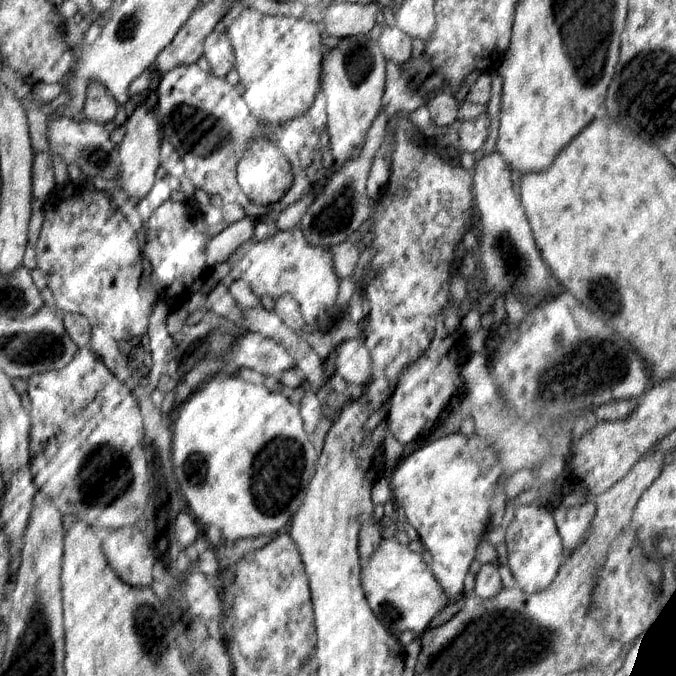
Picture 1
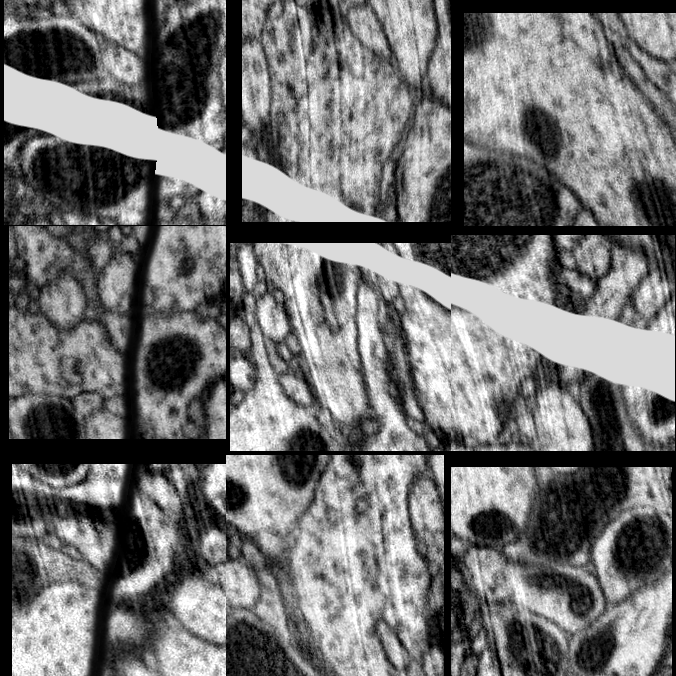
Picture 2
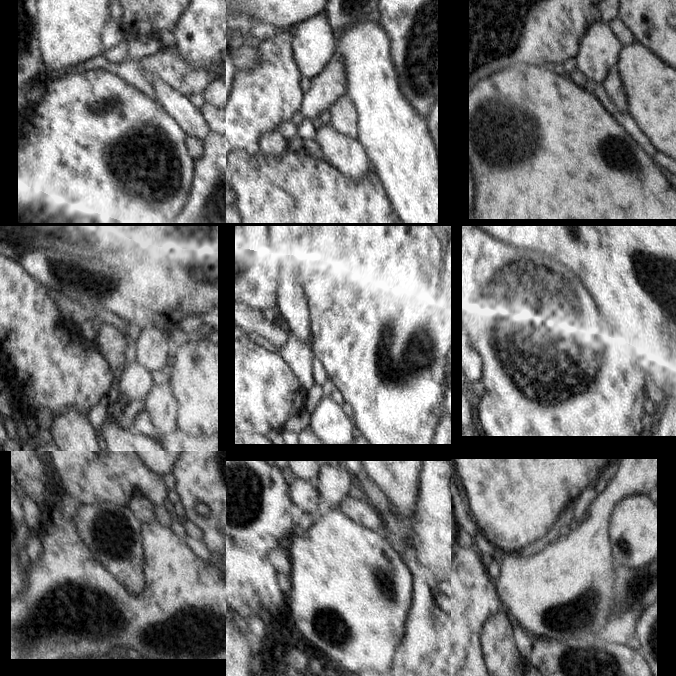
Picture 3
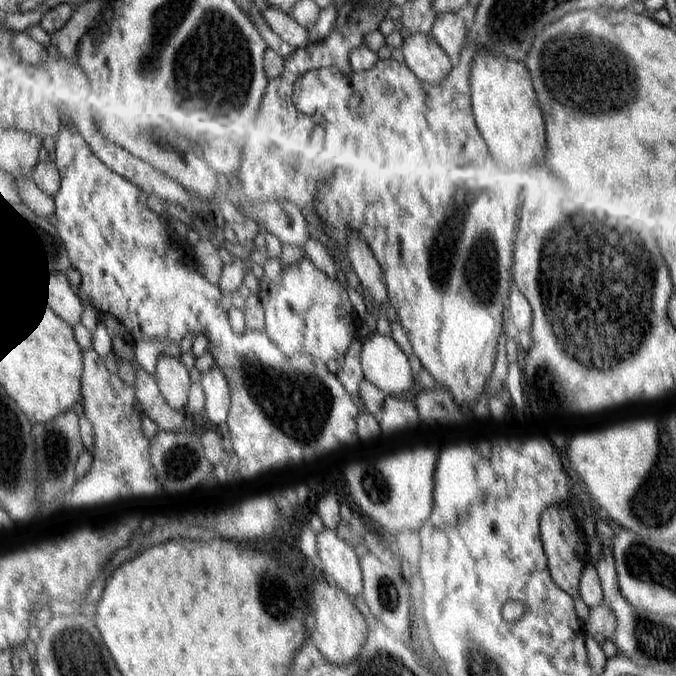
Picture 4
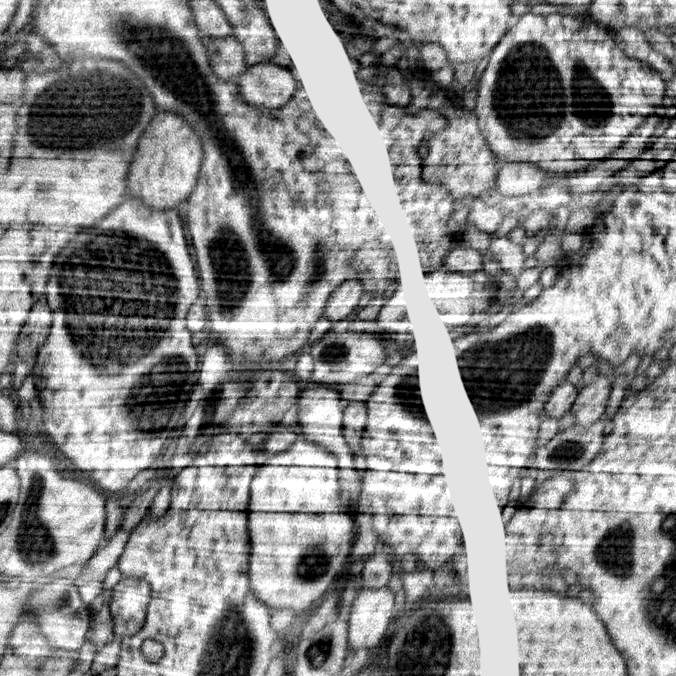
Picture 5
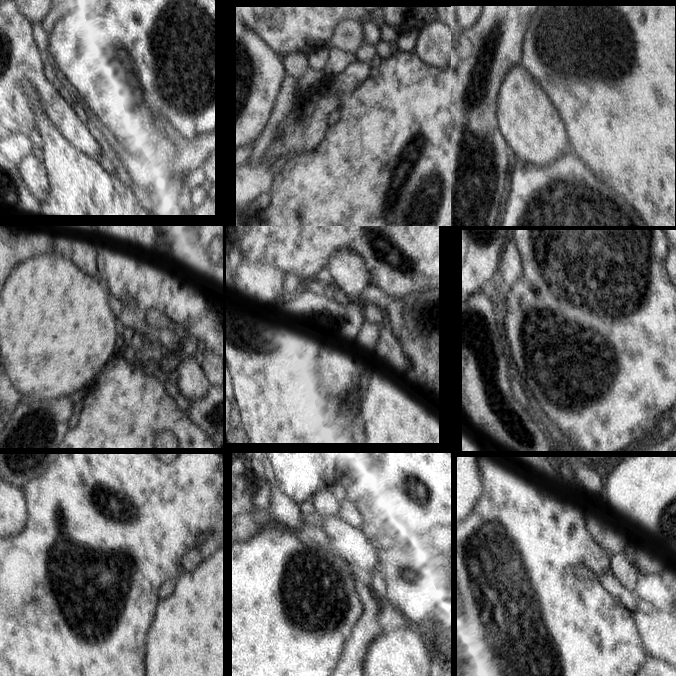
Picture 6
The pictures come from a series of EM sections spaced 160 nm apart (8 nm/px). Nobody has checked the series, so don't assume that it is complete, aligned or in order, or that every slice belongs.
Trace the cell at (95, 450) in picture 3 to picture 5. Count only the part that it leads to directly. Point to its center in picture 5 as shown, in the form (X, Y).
(590, 404)

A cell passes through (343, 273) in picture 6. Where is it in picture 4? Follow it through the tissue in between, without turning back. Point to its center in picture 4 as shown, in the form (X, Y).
(364, 261)

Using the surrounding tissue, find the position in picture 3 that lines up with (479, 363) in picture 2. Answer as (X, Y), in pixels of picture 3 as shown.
(540, 471)

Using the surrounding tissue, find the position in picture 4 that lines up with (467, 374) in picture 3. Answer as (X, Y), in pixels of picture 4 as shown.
(517, 322)

